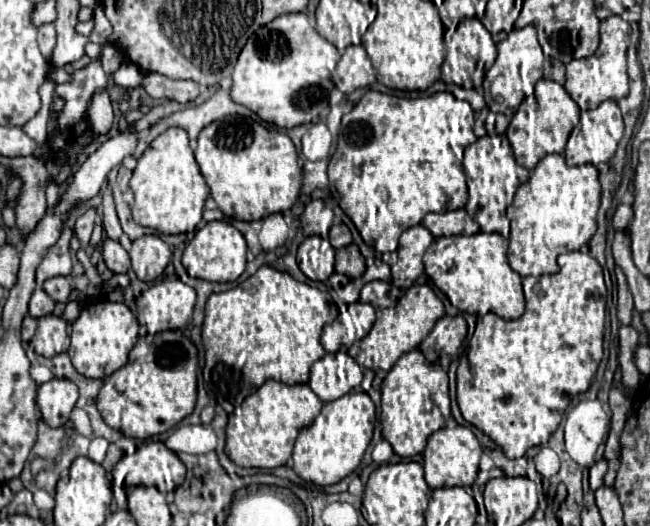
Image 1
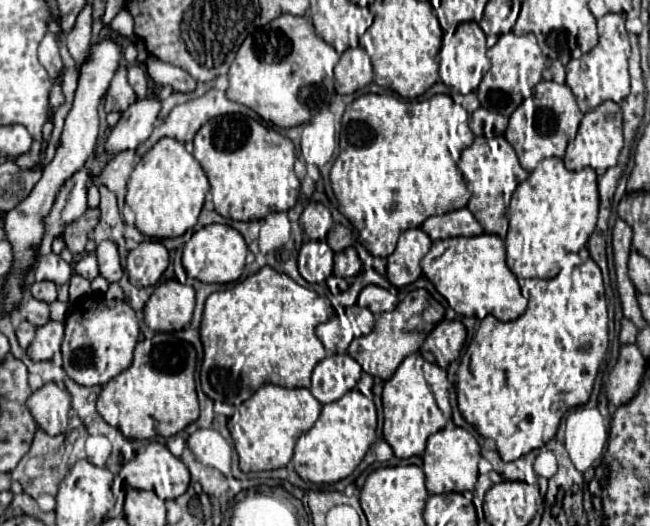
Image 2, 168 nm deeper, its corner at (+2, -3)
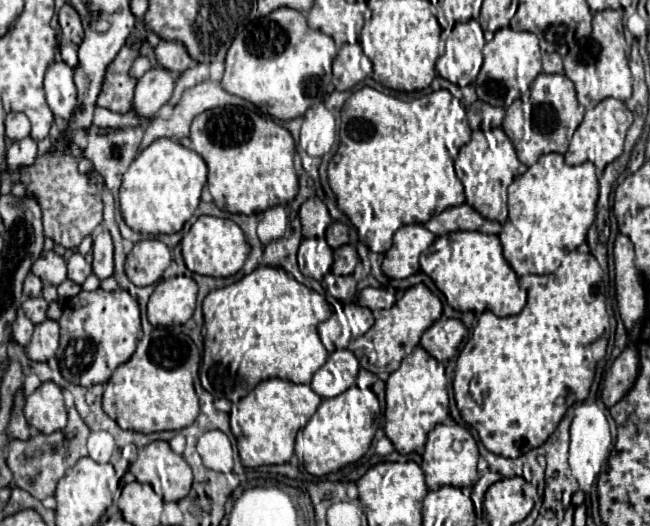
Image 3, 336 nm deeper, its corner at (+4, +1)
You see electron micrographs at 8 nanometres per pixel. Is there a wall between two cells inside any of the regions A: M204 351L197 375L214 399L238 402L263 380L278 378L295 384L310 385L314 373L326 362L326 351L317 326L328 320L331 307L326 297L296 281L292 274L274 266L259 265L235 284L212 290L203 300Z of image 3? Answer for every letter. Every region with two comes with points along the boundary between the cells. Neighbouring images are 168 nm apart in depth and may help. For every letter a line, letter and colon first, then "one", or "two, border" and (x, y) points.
A: one

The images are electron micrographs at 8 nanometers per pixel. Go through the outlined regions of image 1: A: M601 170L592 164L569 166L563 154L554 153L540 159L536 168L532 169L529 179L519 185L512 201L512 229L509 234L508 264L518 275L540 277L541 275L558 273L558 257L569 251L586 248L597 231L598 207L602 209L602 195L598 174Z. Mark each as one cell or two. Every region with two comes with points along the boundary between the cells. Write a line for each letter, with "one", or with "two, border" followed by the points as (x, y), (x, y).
A: one

